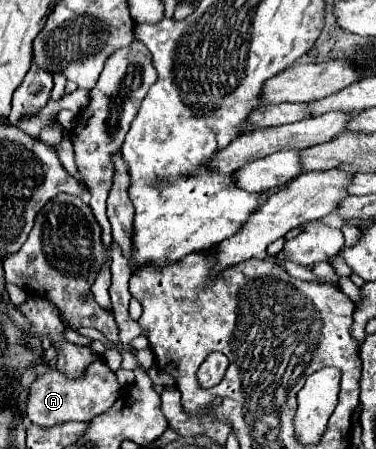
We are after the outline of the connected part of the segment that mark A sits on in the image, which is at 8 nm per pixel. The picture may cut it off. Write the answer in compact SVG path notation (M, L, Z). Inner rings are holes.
M103 361L91 363L85 377L81 377L77 381L69 381L63 373L47 369L31 385L27 417L31 419L31 423L45 427L45 429L67 423L67 421L91 421L93 417L105 413L117 401L119 393L121 393L121 385L119 385L115 373Z

